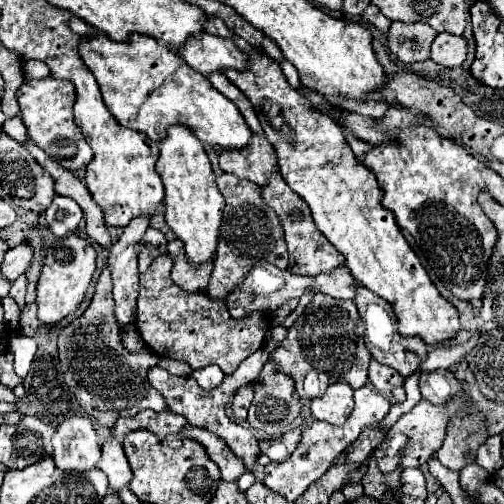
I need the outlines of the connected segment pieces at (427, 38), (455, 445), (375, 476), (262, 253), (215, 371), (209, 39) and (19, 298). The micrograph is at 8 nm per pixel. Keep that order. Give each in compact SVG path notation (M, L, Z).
M394 21L388 31L388 47L402 63L416 63L430 59L430 45L436 31L426 23L398 23Z
M481 413L456 417L448 424L445 440L436 452L436 457L444 467L460 471L462 467L475 462L476 451L486 441L486 437L488 435Z
M374 457L368 459L368 469L366 475L362 477L362 485L364 485L364 493L380 499L382 495L386 495L386 491L398 491L398 479L400 479L402 467L398 467L396 471L392 471L392 475L384 475L378 469L378 463Z
M222 173L216 177L218 189L226 199L224 207L224 223L220 227L220 241L218 241L218 257L214 261L214 271L208 283L208 295L210 297L226 297L236 287L242 285L242 279L246 277L246 271L254 267L254 263L268 261L276 265L278 269L288 267L288 249L286 239L282 231L282 223L278 215L266 207L260 187L252 181L238 179L236 175Z
M208 365L208 367L202 367L202 369L194 369L192 377L198 381L200 387L214 389L224 379L224 373L222 373L222 369L218 365Z
M204 33L200 39L190 39L184 47L178 49L182 59L198 73L210 75L210 71L246 71L248 55L242 53L232 39L222 39L210 33Z
M20 275L12 287L10 287L10 293L8 293L18 305L20 305L20 310L22 311L25 307L25 296L26 296L26 277Z

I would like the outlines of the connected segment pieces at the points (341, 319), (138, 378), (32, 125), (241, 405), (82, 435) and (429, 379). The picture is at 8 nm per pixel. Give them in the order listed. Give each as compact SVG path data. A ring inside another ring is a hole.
M314 295L304 313L288 329L282 345L272 353L274 363L296 381L296 393L304 399L324 395L326 387L344 381L352 389L366 385L370 353L362 341L364 323L352 301L334 299L330 295Z
M108 267L102 269L96 281L96 293L88 309L60 331L58 359L64 373L64 383L74 391L78 403L90 417L106 427L114 427L118 417L132 417L142 409L166 409L162 395L148 383L146 377L148 369L158 363L158 355L154 355L148 347L138 353L130 353L126 347L122 347L120 327L114 319L112 279Z
M54 77L24 81L22 87L18 89L20 117L28 129L28 137L40 149L44 149L56 163L60 163L64 169L70 169L70 171L86 167L92 159L92 149L84 141L84 135L76 127L72 117L74 101L76 101L74 85L70 81L58 81Z
M248 383L246 387L240 387L238 393L234 393L234 399L232 399L232 409L234 409L234 415L244 421L246 419L246 413L248 413L248 407L252 403L252 397L254 397L254 387Z
M86 417L66 419L52 437L52 459L60 471L90 471L100 459L100 447L92 421Z
M450 369L422 371L418 379L422 399L430 403L446 403L460 391L460 383L454 379Z

